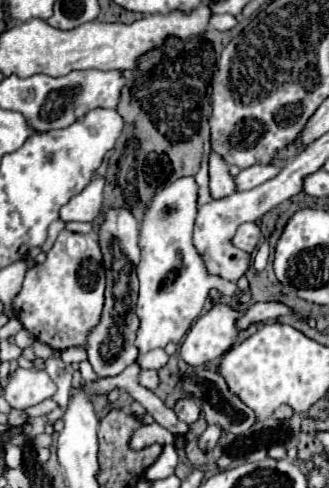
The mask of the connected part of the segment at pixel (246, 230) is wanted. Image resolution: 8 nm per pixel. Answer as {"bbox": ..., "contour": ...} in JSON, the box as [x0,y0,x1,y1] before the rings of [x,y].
{"bbox":[232,222,260,254],"contour":[[[254,222],[242,224],[242,226],[236,230],[234,238],[232,238],[232,244],[234,244],[236,248],[240,248],[240,250],[244,250],[244,252],[250,252],[250,254],[256,250],[258,242],[260,242],[260,228],[258,228],[258,224],[254,224]]]}

